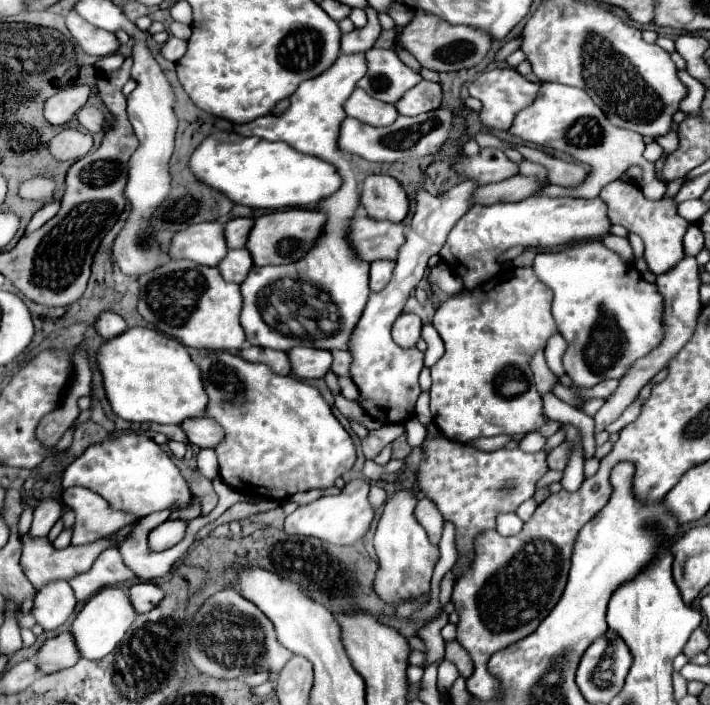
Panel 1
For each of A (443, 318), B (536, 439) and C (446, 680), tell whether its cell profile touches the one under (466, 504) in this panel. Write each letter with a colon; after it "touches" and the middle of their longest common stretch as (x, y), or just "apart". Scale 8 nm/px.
A: touches (454, 440)
B: touches (529, 452)
C: apart

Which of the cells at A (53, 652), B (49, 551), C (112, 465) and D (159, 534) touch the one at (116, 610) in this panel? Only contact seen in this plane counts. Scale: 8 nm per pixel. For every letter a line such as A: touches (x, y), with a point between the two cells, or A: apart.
A: touches (76, 643)
B: apart
C: apart
D: apart

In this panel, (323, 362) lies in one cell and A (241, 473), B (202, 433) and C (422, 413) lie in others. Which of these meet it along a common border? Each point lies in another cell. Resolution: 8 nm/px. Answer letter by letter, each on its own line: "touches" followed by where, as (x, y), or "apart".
A: touches (300, 378)
B: apart
C: apart

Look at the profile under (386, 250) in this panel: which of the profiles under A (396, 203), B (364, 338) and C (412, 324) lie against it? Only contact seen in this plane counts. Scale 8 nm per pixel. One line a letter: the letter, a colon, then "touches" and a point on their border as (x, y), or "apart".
A: touches (381, 219)
B: touches (402, 245)
C: apart

